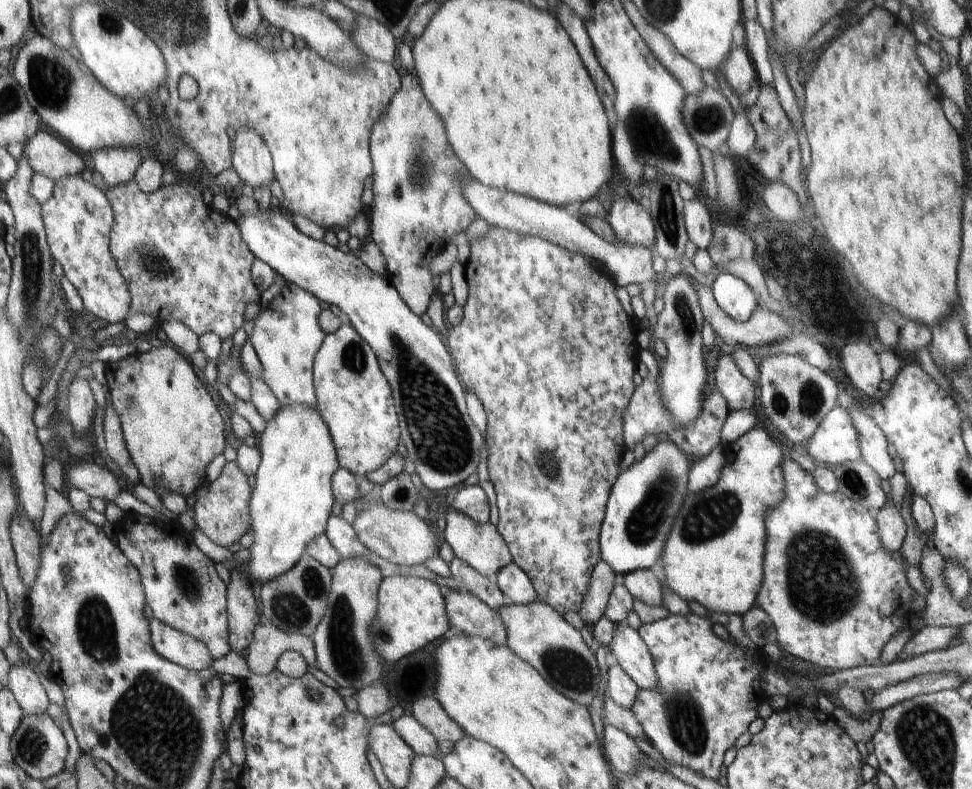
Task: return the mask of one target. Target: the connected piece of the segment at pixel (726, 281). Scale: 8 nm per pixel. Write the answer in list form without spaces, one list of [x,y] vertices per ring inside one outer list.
[[[721,273],[714,280],[711,289],[714,302],[734,322],[748,322],[758,308],[752,288],[732,273]]]

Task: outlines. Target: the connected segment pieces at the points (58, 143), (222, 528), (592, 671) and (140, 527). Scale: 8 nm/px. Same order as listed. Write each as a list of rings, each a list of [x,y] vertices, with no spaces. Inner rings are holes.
[[[39,128],[24,144],[23,154],[34,172],[44,174],[53,181],[78,176],[85,169],[84,160],[60,138]]]
[[[236,461],[227,462],[220,476],[205,485],[208,494],[193,506],[195,524],[212,542],[218,546],[229,547],[239,541],[250,528],[248,500],[250,500],[251,488],[248,477],[238,468]]]
[[[540,600],[528,604],[512,602],[510,606],[498,608],[496,612],[500,613],[508,630],[507,648],[528,662],[560,694],[586,707],[594,702],[600,684],[600,668],[579,630],[575,630],[554,608]]]
[[[126,512],[114,527],[118,548],[140,574],[146,604],[152,608],[154,618],[203,642],[214,660],[224,658],[231,651],[227,623],[227,585],[218,576],[215,562],[196,547],[192,536],[175,521],[164,523],[158,518]]]

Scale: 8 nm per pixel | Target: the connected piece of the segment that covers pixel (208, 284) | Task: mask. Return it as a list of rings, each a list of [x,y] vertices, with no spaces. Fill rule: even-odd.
[[[132,180],[126,184],[118,186],[110,186],[106,190],[106,198],[114,210],[114,224],[112,224],[112,230],[110,232],[110,254],[112,258],[116,260],[116,266],[122,274],[122,278],[126,280],[128,285],[128,290],[131,292],[131,308],[128,312],[128,316],[124,318],[124,323],[128,318],[133,318],[138,314],[148,314],[151,318],[158,321],[166,322],[182,322],[198,336],[206,334],[206,332],[214,332],[220,340],[226,340],[228,336],[232,336],[239,328],[244,327],[245,312],[247,305],[251,302],[259,302],[260,292],[256,289],[252,281],[252,276],[250,275],[250,267],[256,259],[254,254],[246,242],[242,240],[242,234],[238,226],[236,226],[235,221],[233,221],[228,215],[222,214],[215,211],[212,206],[210,206],[209,200],[207,200],[200,192],[198,188],[190,186],[190,184],[172,184],[167,186],[162,186],[156,192],[151,192],[146,194],[140,187],[136,184],[136,181]]]

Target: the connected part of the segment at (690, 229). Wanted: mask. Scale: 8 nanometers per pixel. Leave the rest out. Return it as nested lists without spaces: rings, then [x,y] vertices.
[[[698,200],[684,201],[684,224],[689,239],[698,249],[707,250],[712,240],[712,222],[708,210]]]

